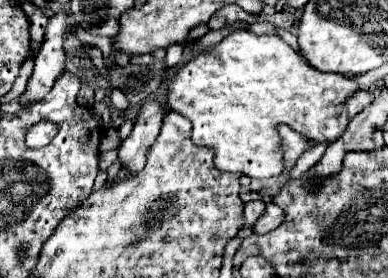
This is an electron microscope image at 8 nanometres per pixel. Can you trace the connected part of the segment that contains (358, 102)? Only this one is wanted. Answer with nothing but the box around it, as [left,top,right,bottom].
[344,90,372,118]

